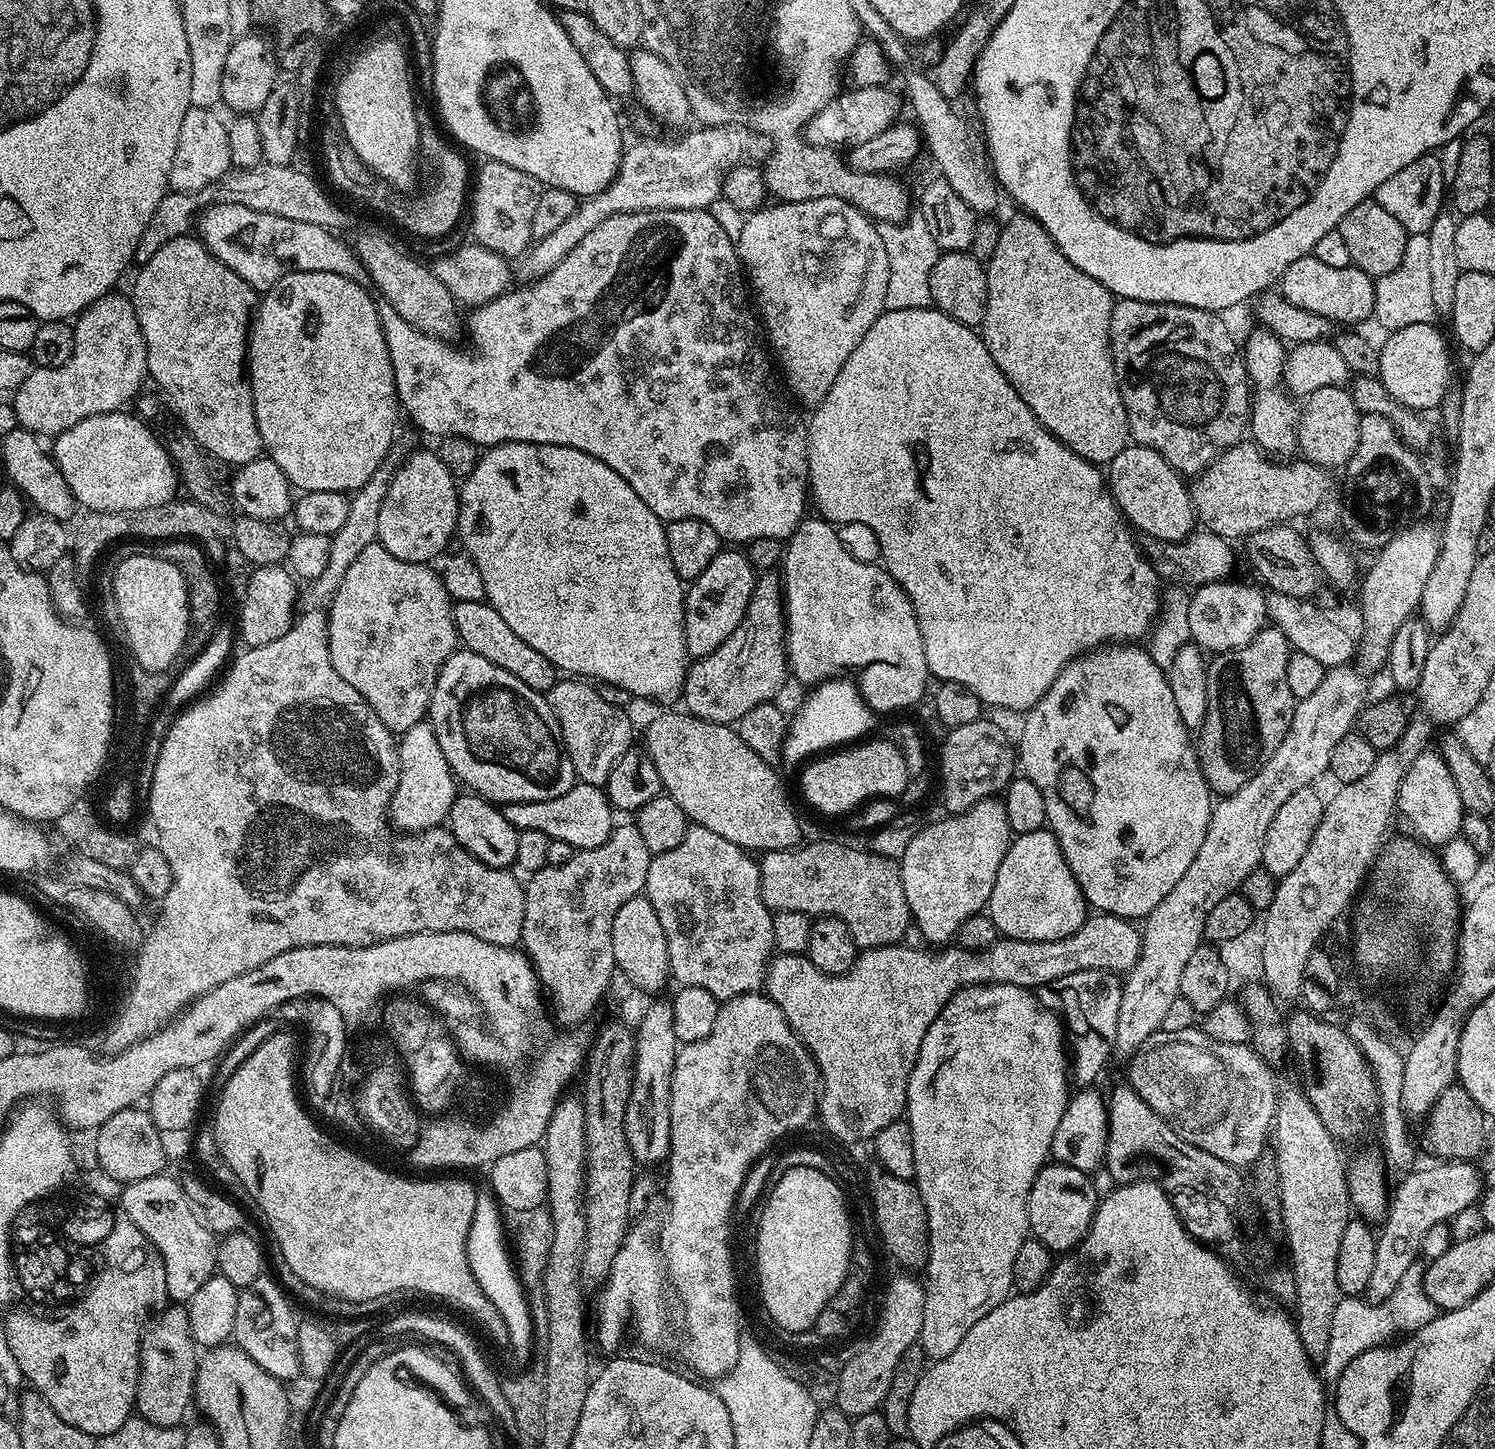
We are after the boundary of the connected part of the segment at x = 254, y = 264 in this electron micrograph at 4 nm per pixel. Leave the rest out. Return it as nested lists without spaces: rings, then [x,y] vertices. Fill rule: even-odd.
[[[213,204],[200,213],[199,224],[198,238],[210,252],[257,290],[271,288],[291,272],[329,272],[353,278],[365,275],[355,251],[349,245],[347,248],[335,231],[310,226],[310,222],[278,218],[278,214],[250,210],[250,206]]]

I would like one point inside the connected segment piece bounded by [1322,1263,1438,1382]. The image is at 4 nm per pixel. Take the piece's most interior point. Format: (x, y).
(1356, 1326)

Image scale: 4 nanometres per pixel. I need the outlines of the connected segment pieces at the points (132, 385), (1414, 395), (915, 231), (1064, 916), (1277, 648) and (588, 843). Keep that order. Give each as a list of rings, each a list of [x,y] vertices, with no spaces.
[[[108,293],[96,299],[91,306],[85,308],[73,323],[75,330],[74,349],[68,362],[58,367],[33,369],[26,382],[13,393],[12,405],[17,423],[30,432],[41,437],[55,438],[64,433],[70,426],[77,425],[86,417],[100,413],[115,412],[123,409],[139,395],[142,380],[147,379],[148,359],[146,358],[145,338],[142,337],[136,312],[129,297]]]
[[[1435,323],[1410,325],[1388,332],[1384,344],[1379,345],[1380,375],[1378,379],[1386,386],[1388,393],[1402,406],[1427,413],[1436,408],[1448,392],[1452,380],[1452,356],[1444,336],[1435,328]]]
[[[914,212],[903,224],[881,223],[879,230],[882,246],[886,246],[886,258],[890,262],[890,282],[886,282],[885,309],[893,312],[933,307],[930,298],[930,270],[934,270],[934,262],[941,251],[934,242],[934,234],[930,234],[930,226],[926,226],[923,216]]]
[[[1047,827],[1033,832],[1021,832],[1013,835],[1012,842],[1006,850],[1006,858],[1002,858],[1002,866],[998,866],[998,878],[994,878],[994,890],[990,890],[990,898],[986,914],[994,922],[997,933],[1009,940],[1033,940],[1046,942],[1066,938],[1082,926],[1090,909],[1084,902],[1084,895],[1070,870],[1066,866],[1066,858],[1062,854],[1062,846],[1058,846],[1058,838]]]
[[[1275,626],[1261,628],[1258,634],[1254,634],[1254,638],[1250,638],[1250,642],[1246,642],[1246,646],[1238,646],[1234,650],[1221,652],[1211,657],[1208,666],[1208,705],[1206,706],[1204,724],[1198,730],[1198,755],[1200,757],[1200,769],[1203,770],[1206,782],[1213,793],[1236,792],[1243,784],[1250,782],[1250,778],[1254,778],[1254,774],[1258,774],[1258,770],[1262,770],[1262,766],[1266,766],[1266,762],[1270,762],[1270,754],[1274,754],[1274,750],[1278,750],[1278,742],[1282,742],[1282,738],[1286,738],[1286,730],[1290,730],[1290,718],[1294,718],[1297,701],[1296,696],[1290,690],[1290,682],[1286,682],[1286,666],[1289,659],[1290,645],[1288,638]]]
[[[577,782],[566,794],[558,798],[546,798],[542,802],[514,802],[503,805],[506,822],[514,826],[517,832],[522,830],[542,830],[549,840],[570,842],[573,850],[602,846],[610,838],[614,827],[614,809],[608,800],[608,793],[601,785]]]

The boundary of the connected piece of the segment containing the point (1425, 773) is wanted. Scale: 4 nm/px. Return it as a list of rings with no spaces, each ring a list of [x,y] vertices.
[[[1426,750],[1414,758],[1414,766],[1406,770],[1406,778],[1402,778],[1398,798],[1396,799],[1396,810],[1399,819],[1404,819],[1404,824],[1409,828],[1411,835],[1425,845],[1443,846],[1452,839],[1460,836],[1460,827],[1465,818],[1464,803],[1462,798],[1458,798],[1458,790],[1454,787],[1454,778],[1450,775],[1450,770],[1446,762],[1440,757],[1439,751]]]

